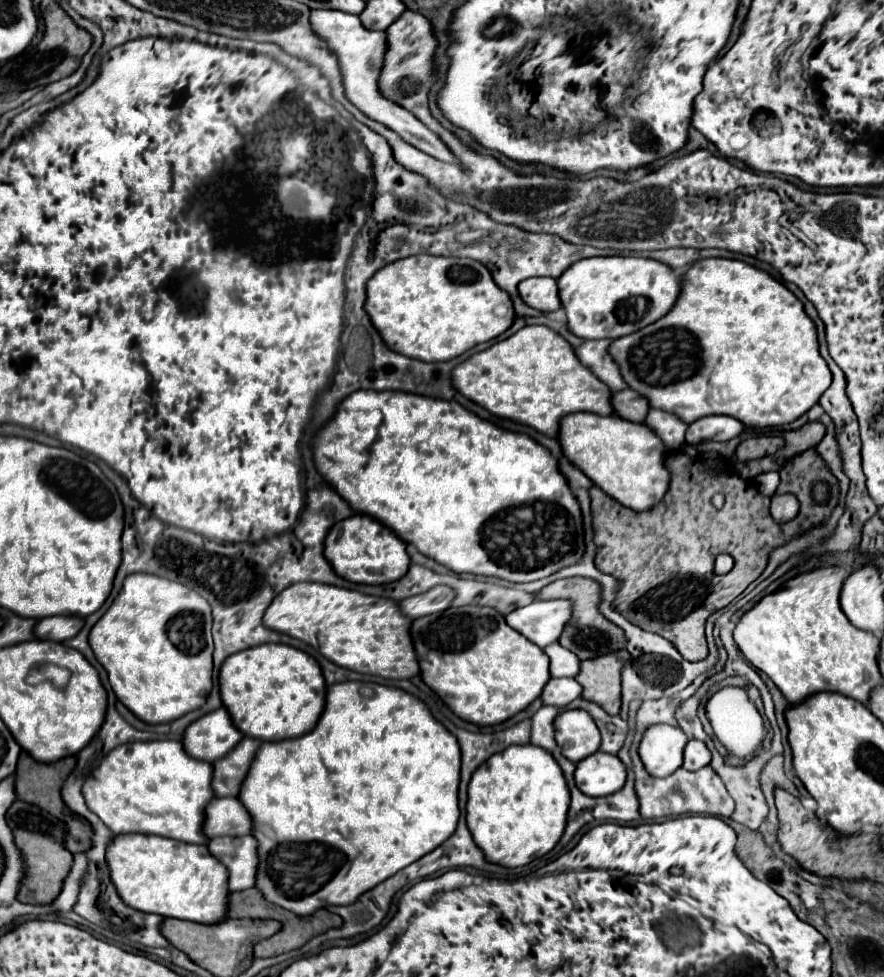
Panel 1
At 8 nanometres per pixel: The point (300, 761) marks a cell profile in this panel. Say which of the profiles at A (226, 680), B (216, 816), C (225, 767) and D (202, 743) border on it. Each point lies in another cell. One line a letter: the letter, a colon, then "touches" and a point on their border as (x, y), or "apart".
A: touches (309, 730)
B: touches (247, 811)
C: touches (250, 769)
D: apart

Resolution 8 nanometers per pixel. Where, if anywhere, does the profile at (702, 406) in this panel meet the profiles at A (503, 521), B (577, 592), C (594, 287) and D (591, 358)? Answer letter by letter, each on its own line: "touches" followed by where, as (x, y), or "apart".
A: apart
B: apart
C: touches (659, 318)
D: touches (617, 364)

